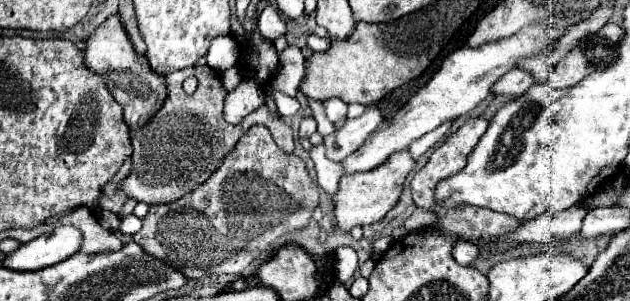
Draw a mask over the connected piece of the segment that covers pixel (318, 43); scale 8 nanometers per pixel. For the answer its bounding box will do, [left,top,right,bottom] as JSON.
[307,34,331,52]

